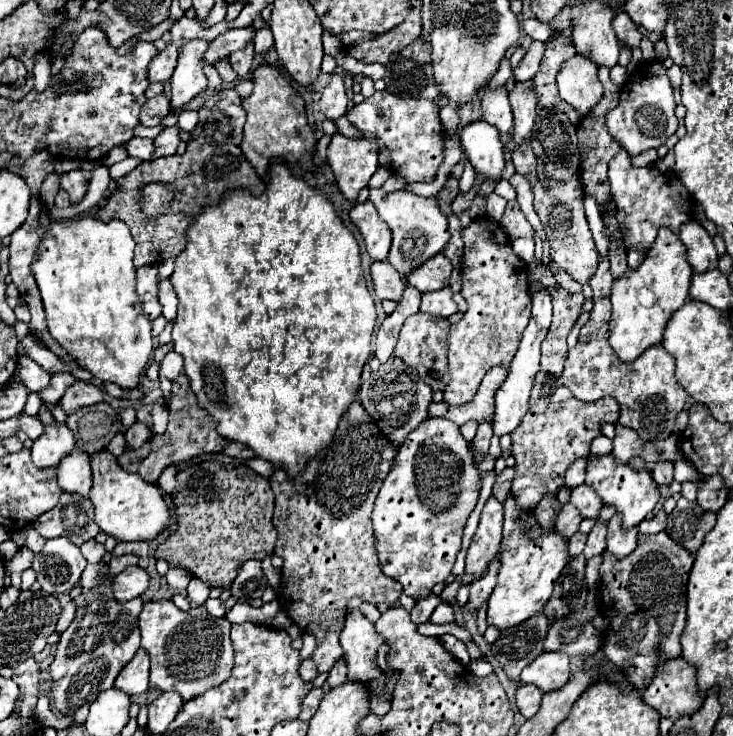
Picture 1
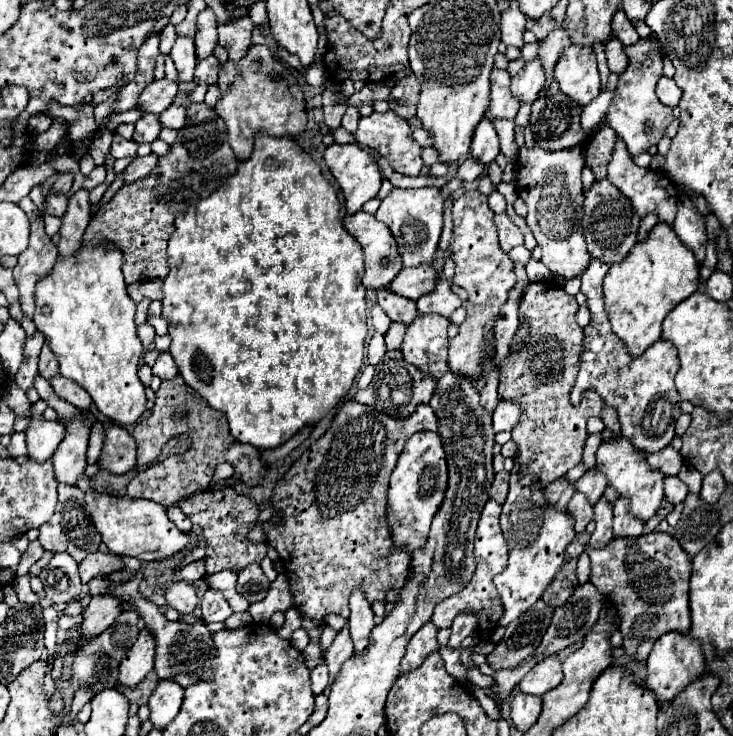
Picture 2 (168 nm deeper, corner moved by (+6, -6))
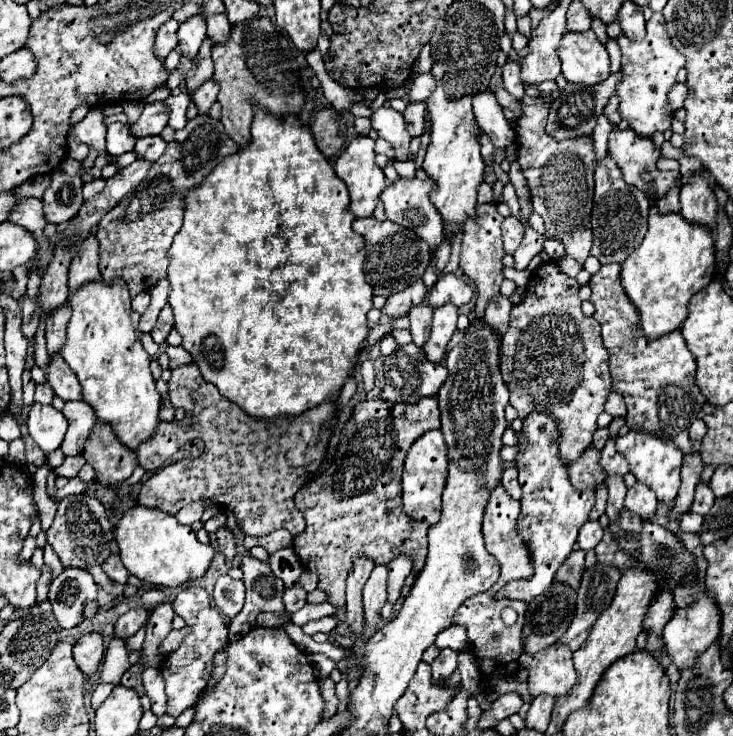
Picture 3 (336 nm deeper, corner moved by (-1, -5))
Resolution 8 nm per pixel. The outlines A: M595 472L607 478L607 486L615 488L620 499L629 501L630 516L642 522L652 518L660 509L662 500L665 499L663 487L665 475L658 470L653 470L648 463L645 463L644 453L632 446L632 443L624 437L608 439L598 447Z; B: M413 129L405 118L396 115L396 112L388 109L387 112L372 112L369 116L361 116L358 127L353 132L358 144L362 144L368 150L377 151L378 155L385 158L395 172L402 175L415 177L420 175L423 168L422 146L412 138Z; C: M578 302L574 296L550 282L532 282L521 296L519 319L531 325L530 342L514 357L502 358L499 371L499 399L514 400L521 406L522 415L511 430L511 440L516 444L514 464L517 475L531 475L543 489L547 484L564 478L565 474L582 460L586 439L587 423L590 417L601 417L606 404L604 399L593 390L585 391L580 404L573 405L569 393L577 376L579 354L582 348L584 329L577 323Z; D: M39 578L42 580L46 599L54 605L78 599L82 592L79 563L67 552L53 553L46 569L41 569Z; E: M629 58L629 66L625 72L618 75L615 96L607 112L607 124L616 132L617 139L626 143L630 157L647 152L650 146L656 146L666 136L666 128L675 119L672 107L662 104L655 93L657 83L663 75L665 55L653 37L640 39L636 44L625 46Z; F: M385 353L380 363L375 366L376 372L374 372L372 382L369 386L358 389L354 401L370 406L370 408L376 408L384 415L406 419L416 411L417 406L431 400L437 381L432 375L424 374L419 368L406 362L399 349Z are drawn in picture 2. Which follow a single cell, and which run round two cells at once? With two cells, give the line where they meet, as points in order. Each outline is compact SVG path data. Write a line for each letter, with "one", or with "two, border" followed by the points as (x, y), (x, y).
A: one
B: one
C: one
D: one
E: one
F: one

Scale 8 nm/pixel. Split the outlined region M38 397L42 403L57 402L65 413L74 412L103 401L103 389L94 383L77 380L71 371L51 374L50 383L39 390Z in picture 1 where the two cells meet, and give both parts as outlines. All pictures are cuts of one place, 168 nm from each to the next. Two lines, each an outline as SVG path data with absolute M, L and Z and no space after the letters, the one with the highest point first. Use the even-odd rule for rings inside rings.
M60 371L56 374L51 374L50 383L43 390L39 390L38 397L42 400L42 403L59 403L63 394L66 393L66 389L77 379L71 374L71 371Z
M76 380L66 389L59 404L65 413L74 412L103 401L103 389L94 383Z

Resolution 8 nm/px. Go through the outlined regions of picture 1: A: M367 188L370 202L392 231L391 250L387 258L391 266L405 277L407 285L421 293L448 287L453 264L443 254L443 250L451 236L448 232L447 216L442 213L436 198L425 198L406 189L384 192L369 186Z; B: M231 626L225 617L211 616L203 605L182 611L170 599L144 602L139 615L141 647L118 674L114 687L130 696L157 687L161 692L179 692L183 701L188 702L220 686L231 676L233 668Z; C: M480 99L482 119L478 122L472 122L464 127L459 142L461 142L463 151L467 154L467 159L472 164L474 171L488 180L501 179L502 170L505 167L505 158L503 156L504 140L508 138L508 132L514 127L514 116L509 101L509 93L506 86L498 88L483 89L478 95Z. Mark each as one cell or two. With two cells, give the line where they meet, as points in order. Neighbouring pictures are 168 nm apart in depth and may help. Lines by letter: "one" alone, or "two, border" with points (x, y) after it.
A: two, border (442, 253), (438, 252), (428, 257), (404, 276)
B: two, border (140, 647), (149, 656), (149, 686)
C: two, border (481, 120), (484, 119), (492, 125), (499, 132), (502, 139)

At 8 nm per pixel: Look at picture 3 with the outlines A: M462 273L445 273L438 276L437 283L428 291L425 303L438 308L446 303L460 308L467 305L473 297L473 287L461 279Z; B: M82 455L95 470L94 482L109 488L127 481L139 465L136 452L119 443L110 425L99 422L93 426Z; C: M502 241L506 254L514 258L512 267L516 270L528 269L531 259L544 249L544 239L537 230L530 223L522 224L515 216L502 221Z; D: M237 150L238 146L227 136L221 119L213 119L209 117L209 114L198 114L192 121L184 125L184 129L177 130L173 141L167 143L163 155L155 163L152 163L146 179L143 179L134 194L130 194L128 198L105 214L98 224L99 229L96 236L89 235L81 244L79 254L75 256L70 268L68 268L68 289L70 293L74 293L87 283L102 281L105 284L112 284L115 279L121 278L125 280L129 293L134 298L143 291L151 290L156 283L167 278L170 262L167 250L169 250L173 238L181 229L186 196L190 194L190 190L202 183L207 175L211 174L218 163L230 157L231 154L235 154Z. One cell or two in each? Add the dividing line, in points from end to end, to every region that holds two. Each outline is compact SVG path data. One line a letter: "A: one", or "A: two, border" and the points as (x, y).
A: one
B: one
C: two, border (525, 225), (523, 227), (521, 244), (511, 253)
D: two, border (96, 236), (98, 242), (98, 271), (102, 280)

